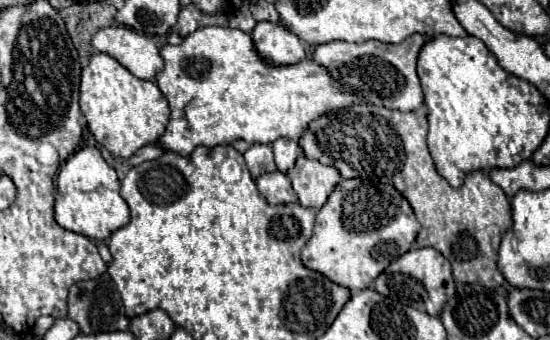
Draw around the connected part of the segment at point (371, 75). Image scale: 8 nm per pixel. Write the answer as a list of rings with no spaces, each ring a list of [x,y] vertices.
[[[412,34],[400,44],[384,44],[376,40],[368,40],[362,44],[328,42],[312,50],[312,60],[326,66],[332,76],[336,76],[338,72],[342,82],[356,90],[366,102],[400,112],[412,112],[424,104],[420,78],[416,74],[416,62],[422,46],[428,40],[430,38],[424,34]]]

